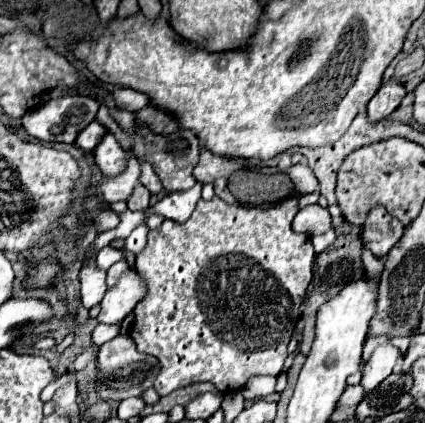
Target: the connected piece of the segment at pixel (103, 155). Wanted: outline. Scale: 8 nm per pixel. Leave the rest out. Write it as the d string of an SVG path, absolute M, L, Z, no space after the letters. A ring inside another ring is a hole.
M107 133L103 141L95 147L95 163L105 177L115 177L123 173L123 169L127 167L127 159L129 153L123 151L113 133Z

